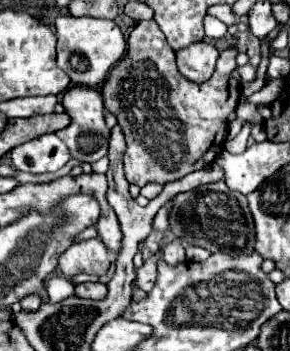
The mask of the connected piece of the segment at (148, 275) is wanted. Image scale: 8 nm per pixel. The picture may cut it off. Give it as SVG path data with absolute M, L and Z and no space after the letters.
M160 253L152 255L148 261L144 261L144 265L140 269L136 269L136 281L134 281L134 285L140 287L146 293L154 287L154 281L156 281L156 261L158 259L160 259Z

